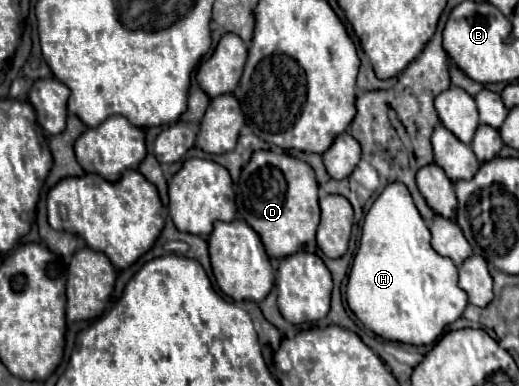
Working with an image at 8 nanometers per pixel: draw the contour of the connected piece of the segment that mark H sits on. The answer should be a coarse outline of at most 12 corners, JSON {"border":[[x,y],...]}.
{"border":[[399,183],[365,215],[347,303],[419,347],[463,315],[457,267]]}

